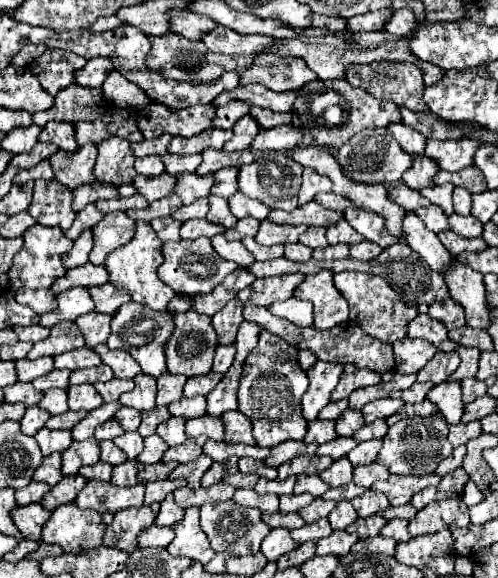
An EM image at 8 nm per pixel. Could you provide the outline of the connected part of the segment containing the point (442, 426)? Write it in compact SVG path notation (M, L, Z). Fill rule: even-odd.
M442 416L428 418L406 418L390 426L384 436L384 446L378 454L378 462L386 464L392 474L432 474L436 466L452 454L452 446L448 442L448 424Z

